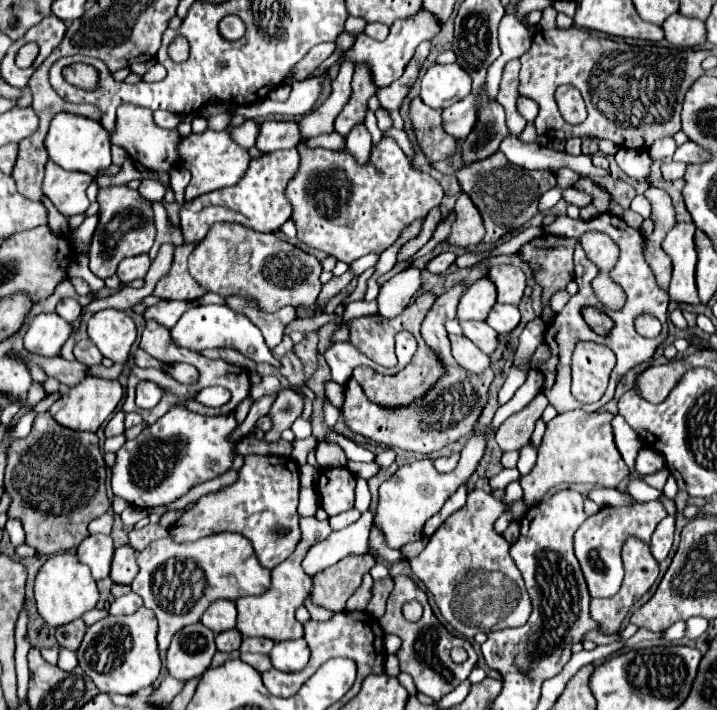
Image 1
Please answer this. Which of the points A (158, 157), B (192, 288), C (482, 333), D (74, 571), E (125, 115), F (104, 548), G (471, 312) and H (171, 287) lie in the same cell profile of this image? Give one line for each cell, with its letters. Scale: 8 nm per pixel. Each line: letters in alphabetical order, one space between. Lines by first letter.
A E
B H
C
D
F
G

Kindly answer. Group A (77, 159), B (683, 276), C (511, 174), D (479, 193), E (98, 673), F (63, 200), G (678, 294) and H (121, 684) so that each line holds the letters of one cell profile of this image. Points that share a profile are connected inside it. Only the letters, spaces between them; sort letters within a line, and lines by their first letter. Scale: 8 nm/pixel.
A
B G
C D
E H
F

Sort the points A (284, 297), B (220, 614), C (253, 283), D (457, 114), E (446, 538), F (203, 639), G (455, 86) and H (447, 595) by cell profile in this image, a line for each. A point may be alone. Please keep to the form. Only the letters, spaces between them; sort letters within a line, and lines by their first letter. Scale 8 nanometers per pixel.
A C
B
D
E H
F
G

